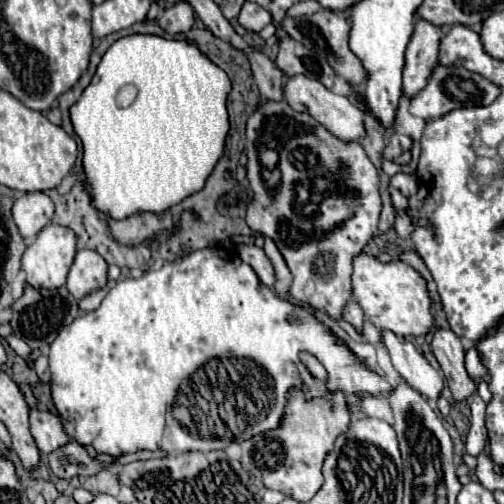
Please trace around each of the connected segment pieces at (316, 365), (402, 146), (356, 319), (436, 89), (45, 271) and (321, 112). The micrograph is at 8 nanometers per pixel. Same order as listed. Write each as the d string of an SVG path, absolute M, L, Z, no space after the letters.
M301 353L301 361L309 367L309 371L311 371L315 377L325 379L325 369L323 369L323 365L321 365L315 357L311 357L309 353Z
M391 133L389 139L387 139L387 145L385 145L385 151L383 151L383 157L385 159L393 159L397 157L401 151L407 151L411 149L411 139L403 133Z
M349 301L349 303L347 303L347 307L343 307L343 319L345 319L345 321L349 321L349 323L353 323L357 329L361 329L365 315L363 315L363 309L359 307L359 303Z
M437 63L427 79L425 89L411 97L409 111L411 111L411 115L417 115L417 117L429 121L429 119L437 119L453 109L459 109L459 107L489 105L495 101L497 95L499 95L499 87L495 83L491 83L489 79L485 79L483 75L475 75L473 71L467 71L465 67L443 67Z
M49 223L47 227L43 227L43 231L37 235L37 239L25 249L25 253L21 257L21 269L27 273L27 283L31 287L55 289L55 287L65 285L73 257L75 257L75 233L57 223Z
M293 75L293 77L285 77L285 87L283 87L283 95L285 101L295 109L295 111L303 111L309 113L311 117L315 117L323 127L327 127L335 137L343 139L343 141L357 141L359 137L363 137L365 127L363 127L363 113L359 107L355 107L347 97L333 93L331 89L323 87L323 83L319 83L317 79L311 79L307 75Z

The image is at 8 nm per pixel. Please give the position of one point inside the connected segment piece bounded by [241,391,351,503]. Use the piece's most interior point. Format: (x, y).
(289, 459)

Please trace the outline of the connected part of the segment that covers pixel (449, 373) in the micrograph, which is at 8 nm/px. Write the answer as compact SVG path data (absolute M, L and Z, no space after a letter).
M437 329L433 333L431 349L449 383L453 399L469 401L475 395L477 387L475 387L475 381L467 375L467 369L463 363L465 349L463 349L461 339L451 329Z

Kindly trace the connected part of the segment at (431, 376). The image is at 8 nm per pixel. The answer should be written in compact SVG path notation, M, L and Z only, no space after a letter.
M379 331L383 337L383 345L391 355L393 367L399 371L399 375L425 399L435 401L443 389L443 375L429 365L429 361L415 349L411 341L395 335L393 331Z

